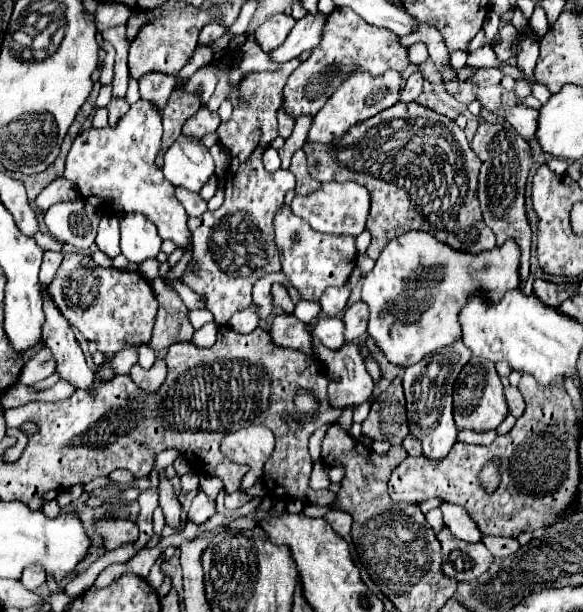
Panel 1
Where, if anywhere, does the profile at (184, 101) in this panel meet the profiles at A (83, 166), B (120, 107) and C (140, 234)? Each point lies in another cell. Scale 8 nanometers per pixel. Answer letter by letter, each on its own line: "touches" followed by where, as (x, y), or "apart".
A: touches (163, 131)
B: apart
C: apart

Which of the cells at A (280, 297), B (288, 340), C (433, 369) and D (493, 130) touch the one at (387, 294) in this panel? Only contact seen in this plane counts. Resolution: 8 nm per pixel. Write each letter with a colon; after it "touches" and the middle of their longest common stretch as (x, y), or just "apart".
A: apart
B: apart
C: touches (431, 353)
D: touches (519, 256)

